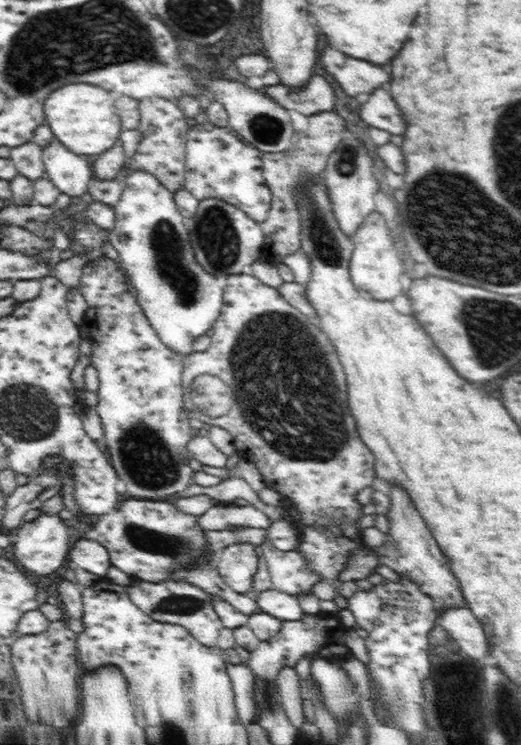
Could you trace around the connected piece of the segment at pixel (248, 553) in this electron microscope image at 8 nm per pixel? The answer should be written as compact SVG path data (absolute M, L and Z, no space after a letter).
M232 542L218 552L216 565L223 581L234 592L245 594L252 591L259 558L253 544Z

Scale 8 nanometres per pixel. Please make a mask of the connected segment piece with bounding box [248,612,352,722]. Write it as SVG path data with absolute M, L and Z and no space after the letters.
M318 612L317 614L305 613L301 620L284 621L280 630L269 640L260 641L258 646L250 653L248 667L252 670L254 678L254 722L260 720L262 714L272 712L274 708L272 699L277 688L272 684L278 675L278 672L288 666L294 668L298 660L303 656L310 656L312 662L316 659L324 659L328 662L339 663L340 660L352 657L352 653L345 645L345 632L337 616L330 616Z

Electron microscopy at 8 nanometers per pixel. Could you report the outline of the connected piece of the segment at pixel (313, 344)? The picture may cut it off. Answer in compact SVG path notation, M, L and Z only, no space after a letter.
M244 273L229 274L222 281L223 305L220 316L212 325L211 345L204 352L194 351L183 358L182 384L188 387L196 376L212 374L228 386L236 386L242 412L232 412L232 416L242 418L244 424L220 424L220 416L210 416L192 407L189 416L211 426L226 428L236 451L258 467L265 486L282 495L283 508L295 509L299 514L299 519L293 524L300 536L297 548L306 557L308 569L322 575L322 580L336 582L352 551L364 546L360 535L362 530L355 526L357 518L364 515L361 509L364 505L356 501L355 495L371 486L376 476L374 455L362 441L354 416L342 408L342 390L332 374L342 372L334 345L317 324L294 308L277 288Z

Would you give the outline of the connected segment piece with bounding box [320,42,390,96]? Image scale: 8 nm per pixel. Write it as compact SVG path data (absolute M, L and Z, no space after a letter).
M328 42L323 49L320 61L323 62L324 70L336 78L336 82L342 86L342 90L348 96L370 94L380 84L390 80L390 74L386 74L380 66L350 58Z

